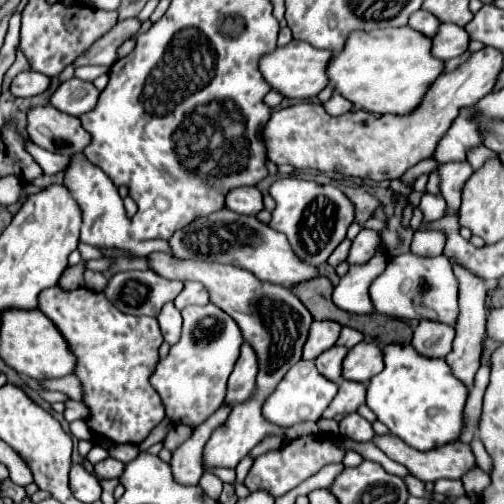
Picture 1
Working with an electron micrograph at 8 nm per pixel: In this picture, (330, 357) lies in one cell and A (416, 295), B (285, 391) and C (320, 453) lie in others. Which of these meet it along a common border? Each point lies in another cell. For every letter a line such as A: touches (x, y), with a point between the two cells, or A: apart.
A: apart
B: touches (322, 374)
C: apart

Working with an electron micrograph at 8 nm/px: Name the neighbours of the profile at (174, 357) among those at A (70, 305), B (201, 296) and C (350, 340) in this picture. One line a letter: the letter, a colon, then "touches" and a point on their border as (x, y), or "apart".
A: touches (156, 389)
B: touches (195, 304)
C: apart

